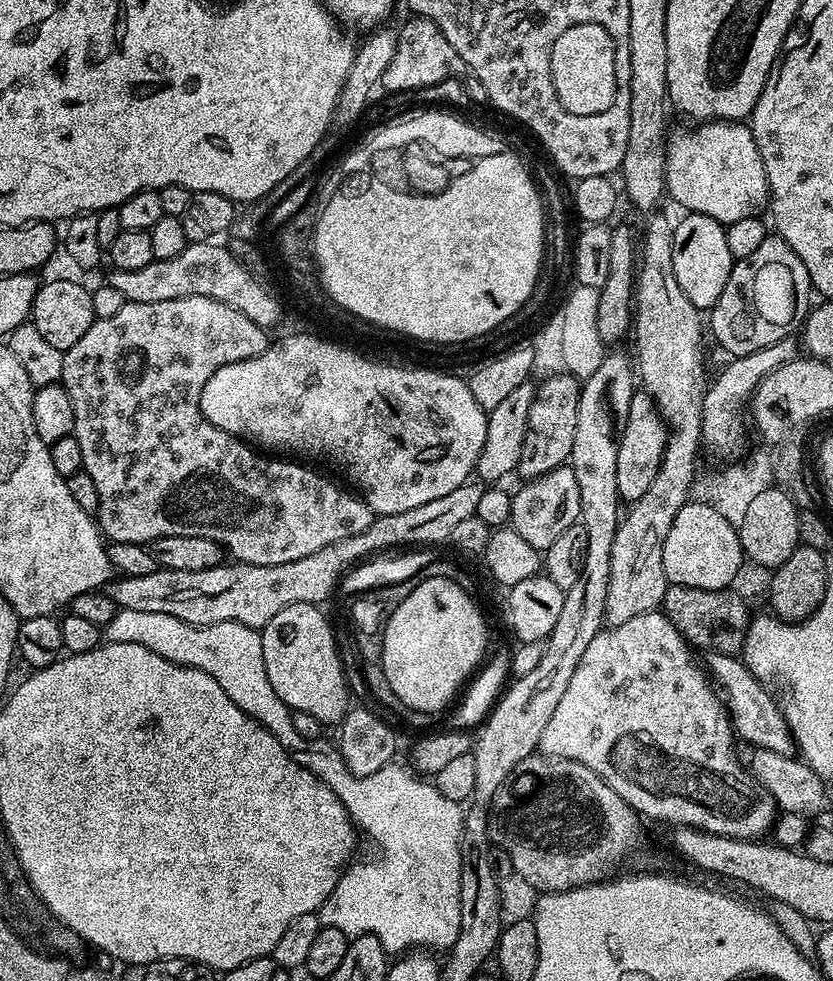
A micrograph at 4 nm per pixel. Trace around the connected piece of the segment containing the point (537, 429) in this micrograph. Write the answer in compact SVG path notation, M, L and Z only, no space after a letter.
M557 371L557 376L544 380L535 389L528 415L528 429L522 446L516 472L521 481L527 482L569 463L574 446L574 430L578 422L578 402L581 381L567 372Z

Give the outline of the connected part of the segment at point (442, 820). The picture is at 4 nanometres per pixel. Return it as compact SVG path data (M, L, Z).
M125 608L117 610L114 618L110 618L110 622L103 625L102 636L107 643L117 644L118 642L134 642L138 646L146 646L146 650L150 650L154 654L158 654L162 658L166 658L175 664L181 664L187 668L194 670L202 670L206 674L210 674L210 678L214 678L214 682L218 682L218 686L222 686L222 690L226 690L230 702L234 702L234 706L238 706L238 710L242 710L250 718L254 718L266 730L270 730L270 734L274 734L274 738L278 738L278 742L284 747L294 758L294 762L298 762L306 770L310 770L310 774L314 774L326 786L330 786L330 790L334 790L334 794L338 794L338 798L342 802L342 806L348 812L348 818L356 825L361 833L364 832L377 844L380 849L373 856L368 856L365 860L359 858L353 859L345 868L344 872L338 878L338 882L334 886L334 890L330 894L330 898L326 898L326 902L320 907L318 913L320 923L323 927L340 930L342 934L348 937L353 936L376 936L378 942L382 942L385 953L393 954L392 952L400 952L396 954L404 954L409 950L416 950L423 946L425 949L433 950L432 948L444 948L443 950L451 950L454 942L458 938L458 926L462 922L462 906L460 905L460 883L462 882L462 854L460 853L460 840L464 836L464 813L465 809L461 807L457 801L446 798L436 789L435 783L426 781L427 779L419 778L411 771L407 772L404 768L399 768L396 762L387 764L382 770L378 770L378 774L366 774L365 776L355 776L350 774L350 770L346 766L339 747L335 743L332 744L327 738L318 740L304 740L302 734L298 734L298 730L294 730L294 722L292 721L292 709L286 706L286 702L282 702L282 698L278 698L278 694L274 694L274 690L270 686L270 678L266 678L266 662L262 658L262 638L260 632L250 626L242 626L238 622L218 622L217 624L206 624L197 626L195 624L187 624L178 618L174 618L170 614L150 614L139 610L126 610Z

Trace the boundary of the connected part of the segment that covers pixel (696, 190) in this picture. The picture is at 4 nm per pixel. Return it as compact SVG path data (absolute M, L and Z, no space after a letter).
M710 120L707 122L697 123L692 128L684 128L681 132L676 132L667 137L664 153L666 154L666 174L664 175L664 186L667 195L672 196L672 200L676 204L681 204L684 207L685 213L697 212L698 214L706 214L710 218L714 218L722 225L733 224L738 222L738 218L750 218L751 216L760 216L761 213L769 207L770 201L768 198L768 183L766 182L766 166L762 166L762 154L758 154L758 146L752 137L751 127L744 122L733 122L730 120Z

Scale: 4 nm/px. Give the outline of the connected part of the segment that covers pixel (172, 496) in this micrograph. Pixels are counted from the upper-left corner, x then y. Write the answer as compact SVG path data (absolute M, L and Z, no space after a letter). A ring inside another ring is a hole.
M191 296L190 298L174 298L170 302L138 302L137 304L125 302L122 310L118 310L118 314L113 314L111 318L95 320L90 330L86 330L86 334L82 334L82 338L78 338L78 342L74 342L74 346L70 346L70 350L64 353L62 383L66 394L70 394L70 406L74 406L72 435L78 438L78 446L82 446L82 462L84 463L82 470L90 474L90 478L94 478L94 487L98 490L98 510L95 513L98 517L98 527L111 543L130 542L148 546L153 540L162 538L166 534L186 534L198 538L210 538L215 544L223 546L233 561L258 566L278 566L282 562L294 562L298 558L306 558L314 554L316 550L322 550L324 546L342 542L342 538L362 534L371 526L374 513L367 502L355 491L347 487L339 488L330 477L323 476L322 473L315 472L312 468L307 468L307 466L312 467L307 463L297 462L292 458L269 458L261 454L255 447L241 440L239 436L231 436L226 430L214 426L202 414L200 399L210 374L214 374L214 370L230 362L242 362L246 358L262 355L270 343L268 336L269 333L265 329L250 322L246 314L238 314L238 310L234 310L231 306L226 306L222 302L214 302L214 298ZM131 352L137 352L144 359L144 365L141 366L136 380L131 380L124 373L123 366L120 365L124 356L130 355Z

